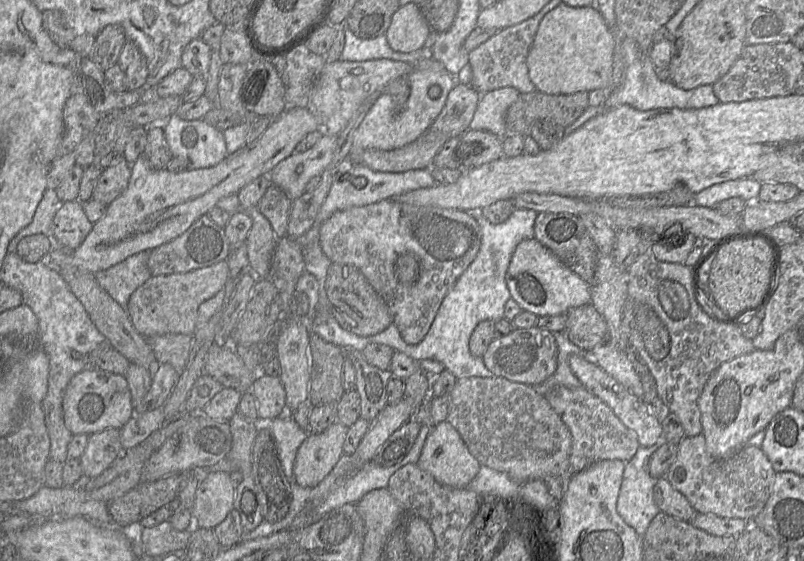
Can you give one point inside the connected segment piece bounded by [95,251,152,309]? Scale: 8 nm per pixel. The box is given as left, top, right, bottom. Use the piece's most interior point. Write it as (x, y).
(122, 280)

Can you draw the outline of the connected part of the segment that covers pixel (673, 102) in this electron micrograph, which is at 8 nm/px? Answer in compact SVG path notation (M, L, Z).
M622 37L622 53L626 63L626 73L621 83L621 89L605 104L589 106L572 124L565 128L564 136L568 136L587 121L603 114L608 109L628 105L640 111L664 108L700 109L717 105L720 101L713 92L713 85L702 85L691 90L684 90L674 83L665 83L657 76L657 69L653 65L649 52L643 52L634 39Z

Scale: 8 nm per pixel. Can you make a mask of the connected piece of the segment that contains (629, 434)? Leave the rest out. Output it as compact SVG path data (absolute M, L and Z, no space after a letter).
M583 386L578 388L555 387L544 397L567 426L572 437L572 448L567 461L567 474L534 479L535 481L543 481L548 492L555 498L562 499L565 486L573 475L603 460L618 459L628 462L640 447L636 433L628 429L605 402Z

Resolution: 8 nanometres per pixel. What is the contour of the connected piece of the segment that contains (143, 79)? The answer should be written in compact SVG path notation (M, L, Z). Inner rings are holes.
M126 42L117 64L126 75L129 90L141 91L147 86L147 60L135 43Z

